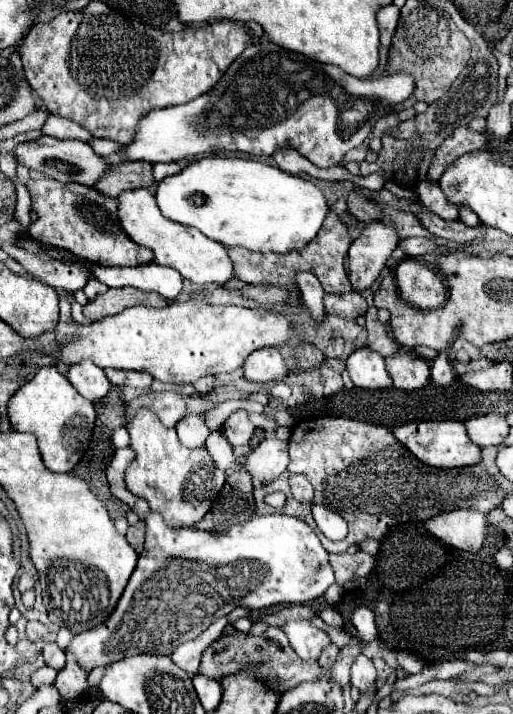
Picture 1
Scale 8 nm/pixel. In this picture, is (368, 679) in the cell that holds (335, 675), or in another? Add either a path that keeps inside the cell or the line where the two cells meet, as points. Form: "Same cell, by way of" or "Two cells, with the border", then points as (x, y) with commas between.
Two cells, with the border (351, 684), (350, 669), (352, 663), (356, 660), (356, 657), (360, 656), (361, 654)

